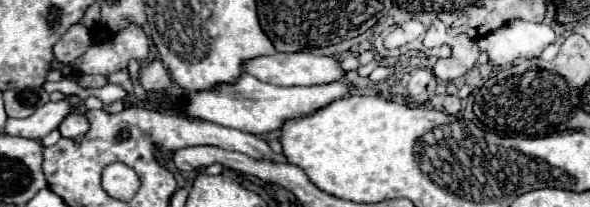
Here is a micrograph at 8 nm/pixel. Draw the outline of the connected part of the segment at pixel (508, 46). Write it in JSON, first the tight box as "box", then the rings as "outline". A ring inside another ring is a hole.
{"box":[479,20,555,68],"outline":[[[511,20],[507,26],[483,36],[479,50],[487,54],[489,66],[505,68],[519,58],[539,58],[555,38],[553,28],[547,24]]]}

